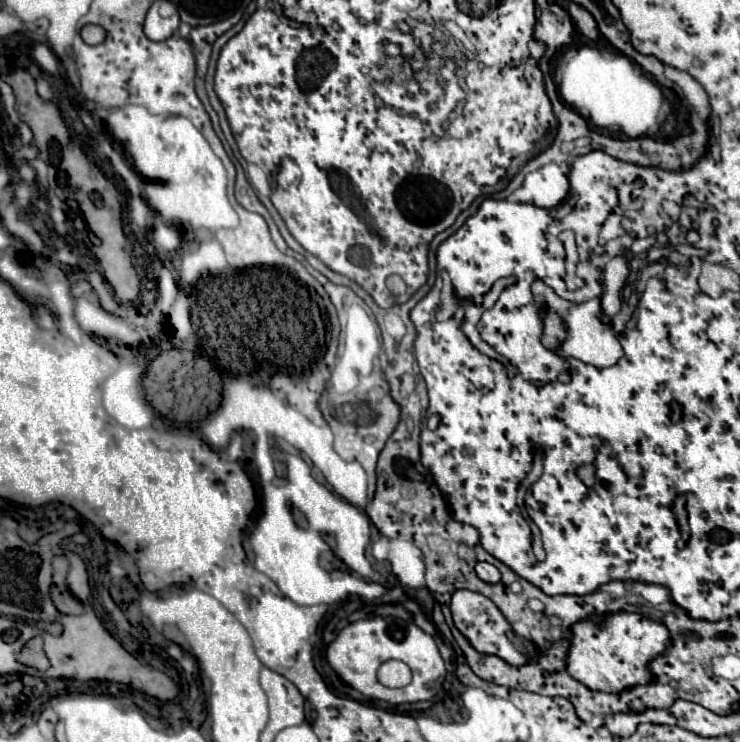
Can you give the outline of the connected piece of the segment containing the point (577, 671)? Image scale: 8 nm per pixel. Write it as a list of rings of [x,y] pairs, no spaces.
[[[619,611],[607,615],[603,623],[591,619],[581,619],[571,627],[571,639],[567,649],[567,673],[583,683],[591,691],[619,693],[633,685],[651,683],[653,675],[649,671],[651,659],[663,655],[671,645],[671,635],[663,623],[655,623],[639,613]]]

